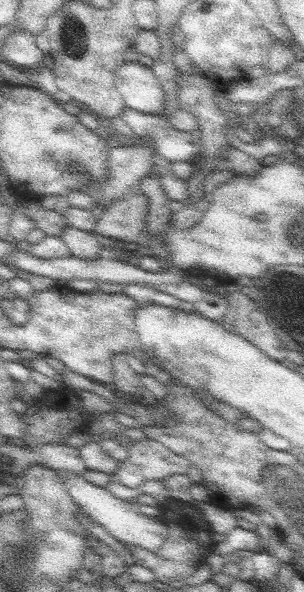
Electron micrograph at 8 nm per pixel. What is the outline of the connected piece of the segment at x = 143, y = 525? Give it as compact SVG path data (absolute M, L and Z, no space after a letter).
M78 474L64 476L64 486L70 492L72 500L78 504L80 512L88 514L88 518L94 518L98 526L104 526L108 530L108 534L116 542L120 542L124 546L138 546L138 548L154 552L154 554L166 542L166 536L168 536L166 524L160 518L148 518L148 516L144 516L134 502L122 502L116 496L112 496L106 488L94 486L90 482L86 482L84 476L78 476Z

